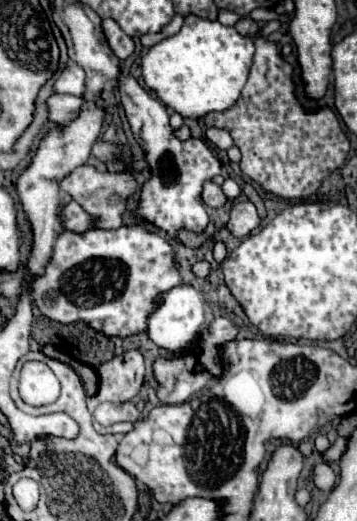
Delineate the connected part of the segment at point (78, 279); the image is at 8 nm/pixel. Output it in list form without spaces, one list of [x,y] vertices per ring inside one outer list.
[[[125,224],[117,230],[87,230],[71,232],[63,230],[55,242],[53,258],[41,278],[37,278],[33,288],[33,300],[37,308],[51,320],[61,324],[73,324],[77,320],[87,322],[97,334],[103,336],[135,336],[147,328],[147,314],[153,310],[153,298],[173,286],[183,284],[179,266],[175,262],[173,246],[167,238],[157,232],[149,232],[143,224]]]

